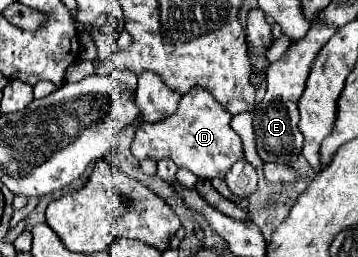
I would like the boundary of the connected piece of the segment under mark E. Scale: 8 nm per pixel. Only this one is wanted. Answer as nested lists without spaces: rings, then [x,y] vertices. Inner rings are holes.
[[[313,24],[305,38],[291,44],[289,50],[267,68],[267,94],[261,100],[259,108],[253,112],[253,128],[255,128],[255,148],[263,162],[275,162],[275,164],[291,164],[299,154],[303,146],[303,134],[297,128],[299,122],[299,110],[297,102],[305,90],[305,80],[311,70],[311,62],[319,54],[321,46],[327,44],[327,40],[337,32],[335,26],[321,26]]]

